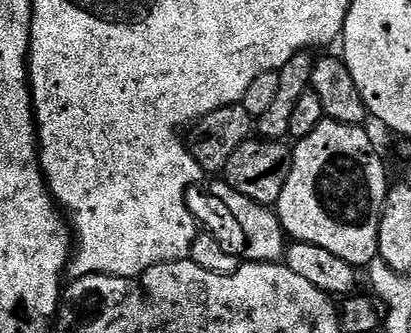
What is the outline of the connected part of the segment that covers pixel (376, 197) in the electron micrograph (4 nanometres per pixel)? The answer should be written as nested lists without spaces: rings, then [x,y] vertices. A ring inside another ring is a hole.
[[[326,120],[311,136],[300,139],[292,147],[287,184],[275,207],[290,239],[319,244],[355,268],[368,267],[377,259],[381,209],[391,185],[365,129]]]

